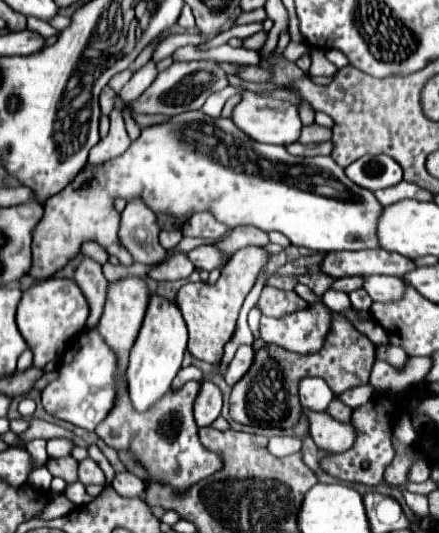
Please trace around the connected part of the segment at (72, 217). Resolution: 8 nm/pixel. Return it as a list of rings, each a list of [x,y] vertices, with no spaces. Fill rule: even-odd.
[[[188,111],[168,117],[160,125],[144,127],[130,143],[126,153],[120,157],[108,159],[100,165],[86,163],[82,173],[58,195],[50,197],[44,203],[44,215],[34,227],[32,237],[32,265],[28,275],[36,281],[50,279],[56,271],[64,269],[72,257],[80,253],[84,241],[94,241],[108,253],[120,259],[120,263],[130,265],[130,255],[122,249],[118,241],[120,215],[114,209],[114,201],[122,197],[126,201],[140,199],[154,213],[168,213],[172,217],[184,219],[190,213],[208,211],[216,221],[228,225],[230,229],[238,225],[252,225],[262,231],[280,231],[292,245],[308,247],[312,251],[330,253],[330,251],[360,251],[374,249],[378,241],[374,229],[382,213],[382,205],[372,191],[354,185],[344,169],[332,157],[296,157],[290,155],[282,145],[258,143],[240,131],[232,119],[208,117],[202,111]]]

